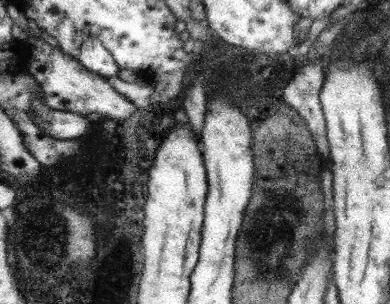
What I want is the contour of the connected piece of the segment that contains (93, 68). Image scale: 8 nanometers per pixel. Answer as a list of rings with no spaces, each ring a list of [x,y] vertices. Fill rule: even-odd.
[[[86,36],[86,40],[82,43],[79,61],[84,68],[105,79],[118,76],[118,72],[120,72],[113,56],[98,39],[94,39],[92,36]]]

